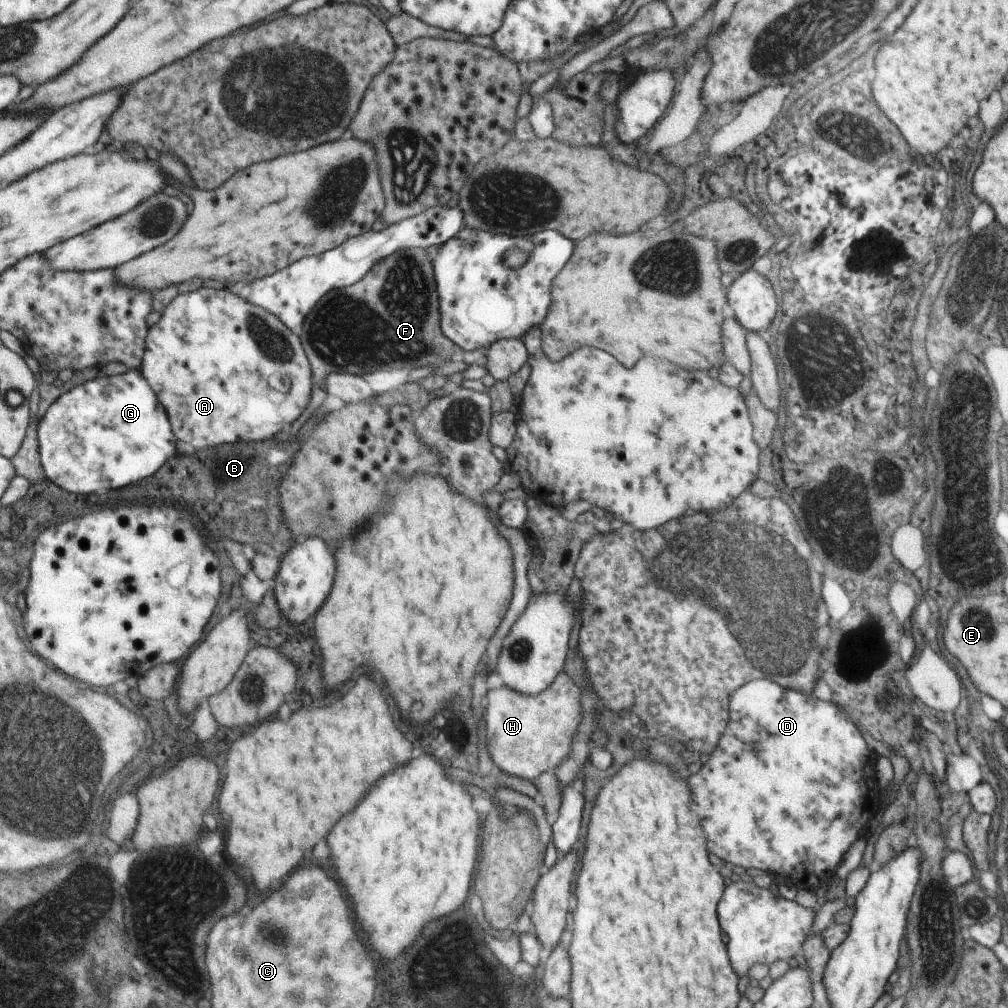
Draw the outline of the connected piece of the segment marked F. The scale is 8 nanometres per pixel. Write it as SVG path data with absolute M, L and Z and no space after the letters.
M420 249L396 251L375 264L356 284L327 292L306 315L298 332L311 364L313 383L321 385L330 374L362 375L375 370L439 367L451 362L454 343L442 332L439 296L434 290L437 288L431 260Z

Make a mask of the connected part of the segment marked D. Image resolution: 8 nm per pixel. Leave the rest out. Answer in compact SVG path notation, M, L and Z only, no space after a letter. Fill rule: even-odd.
M768 679L750 681L731 689L729 694L728 726L714 752L710 754L708 762L701 766L697 774L692 774L688 780L688 788L692 794L692 812L702 822L702 828L704 828L704 834L708 840L708 850L712 854L716 854L718 858L722 858L724 862L742 866L746 870L758 868L768 874L774 872L778 876L782 875L786 884L794 885L798 889L816 889L824 885L828 886L828 882L832 880L837 868L843 862L844 854L856 840L860 839L862 828L870 820L870 814L872 814L870 796L878 790L874 767L876 757L864 740L860 728L851 719L851 715L845 710L845 707L837 703L822 701L814 695L808 696L794 689L782 688Z

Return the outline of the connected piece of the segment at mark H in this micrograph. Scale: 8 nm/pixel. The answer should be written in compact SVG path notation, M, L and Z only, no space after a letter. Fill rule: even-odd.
M564 670L556 675L546 690L537 695L527 695L502 685L499 688L488 690L484 703L485 744L494 761L494 766L502 773L529 781L534 780L544 771L554 770L564 758L569 756L573 739L585 719L585 708L581 703L581 690L575 680Z

